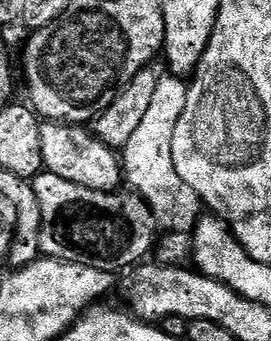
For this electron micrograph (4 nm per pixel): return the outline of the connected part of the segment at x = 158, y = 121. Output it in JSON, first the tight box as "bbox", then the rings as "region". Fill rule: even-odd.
{"bbox":[122,74,202,232],"region":[[[171,74],[161,75],[157,88],[154,90],[154,99],[138,131],[130,138],[130,142],[122,150],[122,163],[127,183],[133,184],[135,191],[144,197],[152,207],[152,216],[157,225],[167,232],[192,232],[196,221],[202,215],[202,201],[200,195],[174,170],[174,126],[178,126],[178,118],[186,110],[188,84],[179,76]],[[201,208],[201,209],[200,209]]]}

